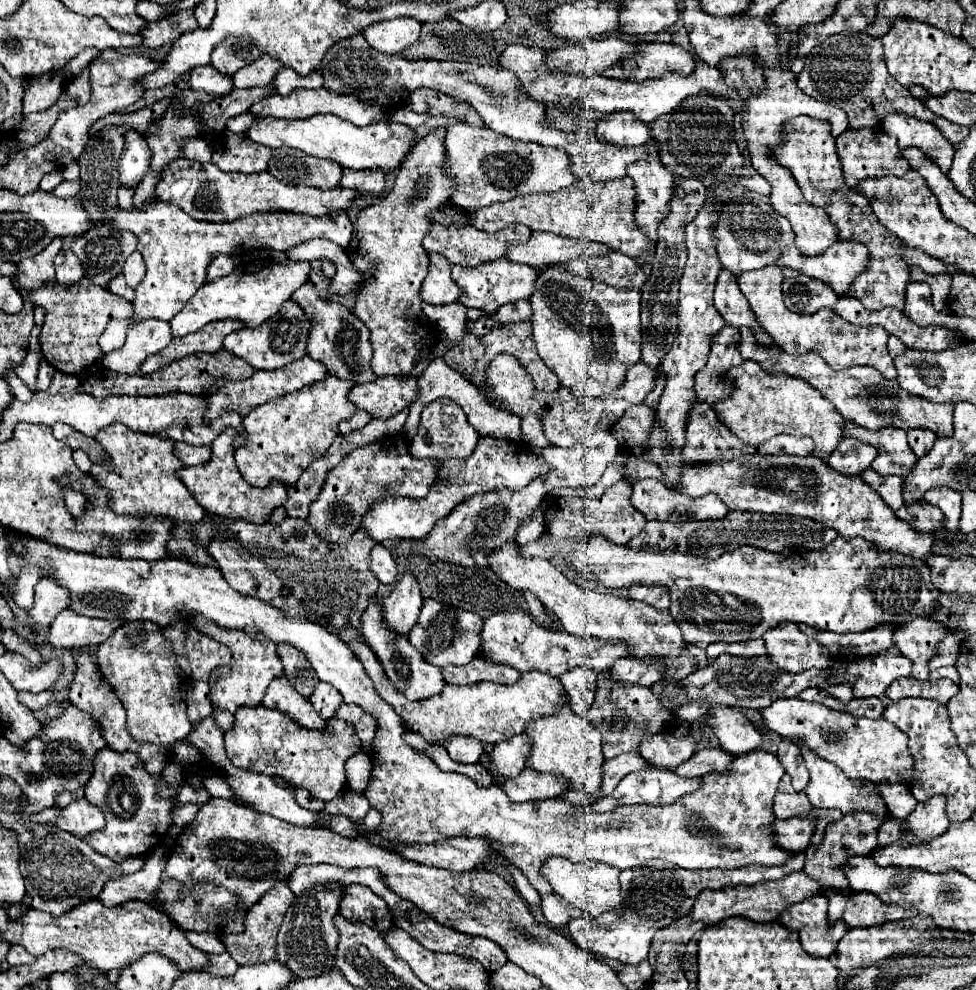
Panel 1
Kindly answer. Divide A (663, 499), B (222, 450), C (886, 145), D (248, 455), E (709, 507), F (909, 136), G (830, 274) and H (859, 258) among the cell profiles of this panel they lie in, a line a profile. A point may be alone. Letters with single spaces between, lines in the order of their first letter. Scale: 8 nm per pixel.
A E
B
C
D
F
G H

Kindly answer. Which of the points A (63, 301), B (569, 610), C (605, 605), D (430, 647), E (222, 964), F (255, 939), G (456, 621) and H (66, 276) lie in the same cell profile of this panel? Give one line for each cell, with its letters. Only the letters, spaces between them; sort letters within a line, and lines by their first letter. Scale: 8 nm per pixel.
A
B C
D G
E
F
H

